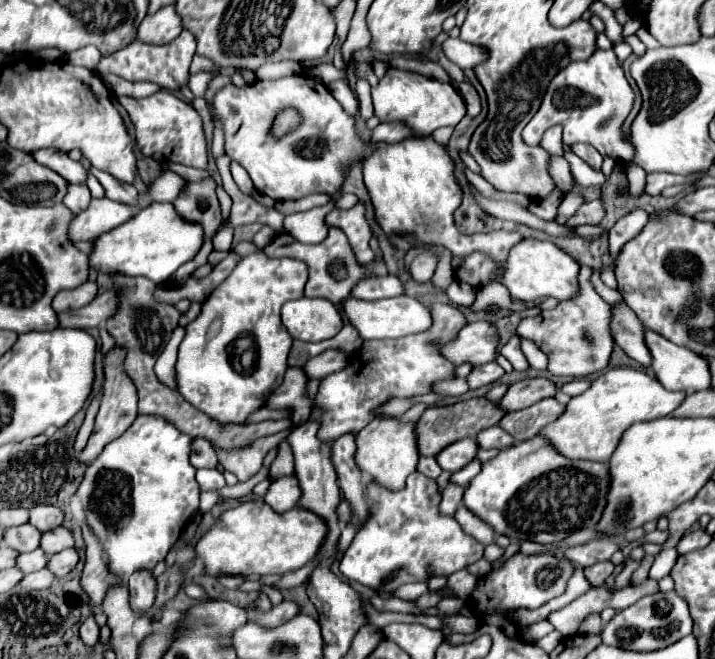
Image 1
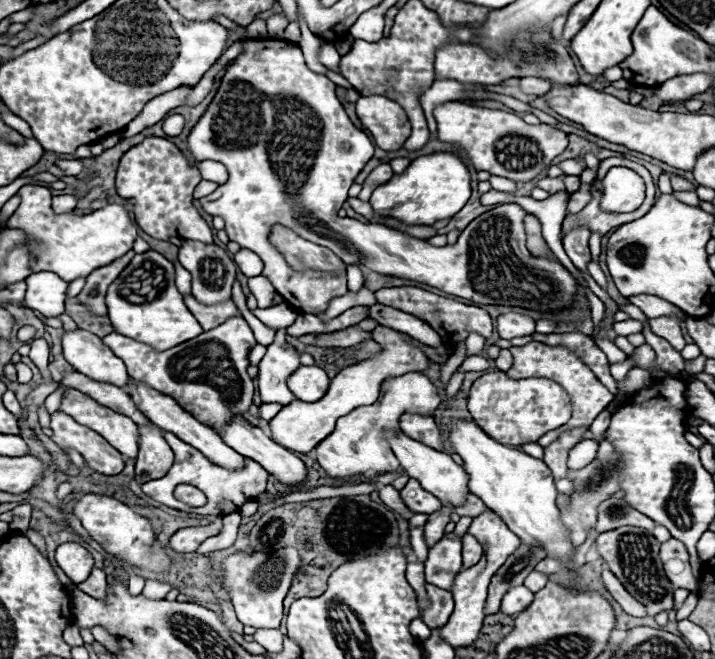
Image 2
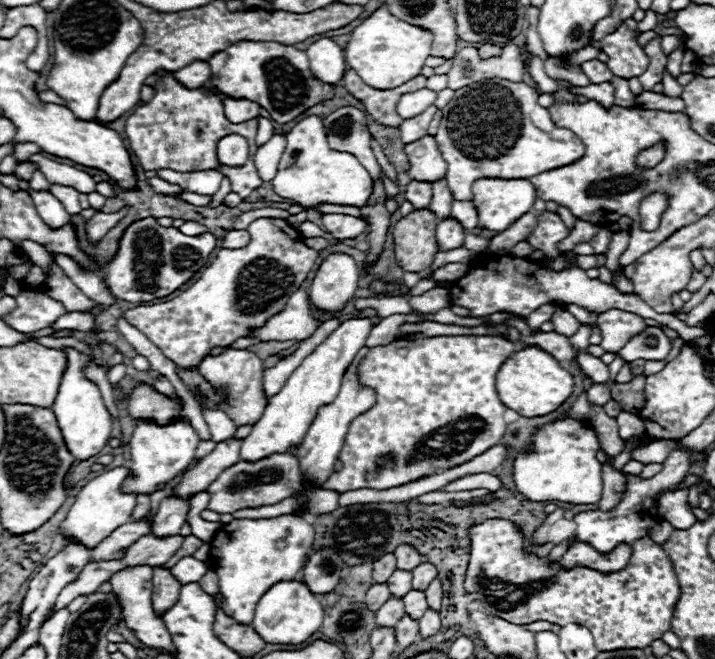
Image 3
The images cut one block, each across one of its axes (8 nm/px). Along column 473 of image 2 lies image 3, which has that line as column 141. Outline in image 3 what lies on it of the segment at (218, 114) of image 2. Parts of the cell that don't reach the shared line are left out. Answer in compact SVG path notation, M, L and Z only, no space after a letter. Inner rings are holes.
M154 218L134 222L122 236L120 252L102 268L104 280L118 300L148 302L164 298L188 282L200 270L216 246L216 238L208 232L186 236L176 228L162 228Z

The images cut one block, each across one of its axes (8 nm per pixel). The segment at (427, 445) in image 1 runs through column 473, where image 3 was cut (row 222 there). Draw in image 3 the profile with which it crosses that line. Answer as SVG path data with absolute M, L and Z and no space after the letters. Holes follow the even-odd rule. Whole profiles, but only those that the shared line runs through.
M424 208L410 212L394 226L394 252L402 270L424 272L432 266L438 252L436 224L438 218L428 208Z

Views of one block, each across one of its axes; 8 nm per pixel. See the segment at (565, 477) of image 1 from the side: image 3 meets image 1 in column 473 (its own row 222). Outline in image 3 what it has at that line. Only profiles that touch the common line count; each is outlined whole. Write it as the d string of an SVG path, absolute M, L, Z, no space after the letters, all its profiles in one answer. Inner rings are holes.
M480 178L474 182L474 206L480 216L480 228L502 232L522 214L530 212L536 192L530 180Z

